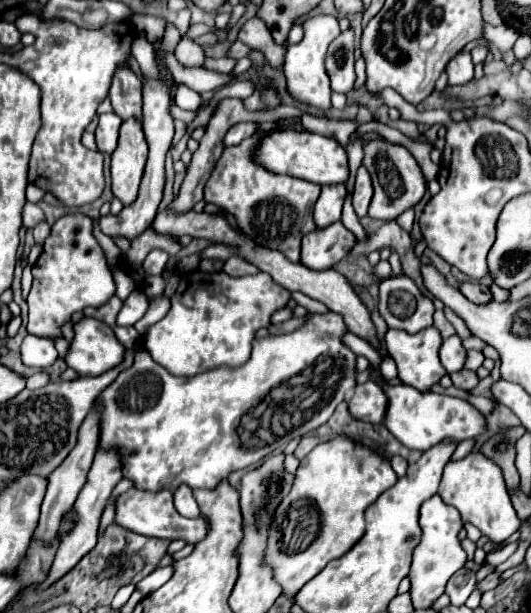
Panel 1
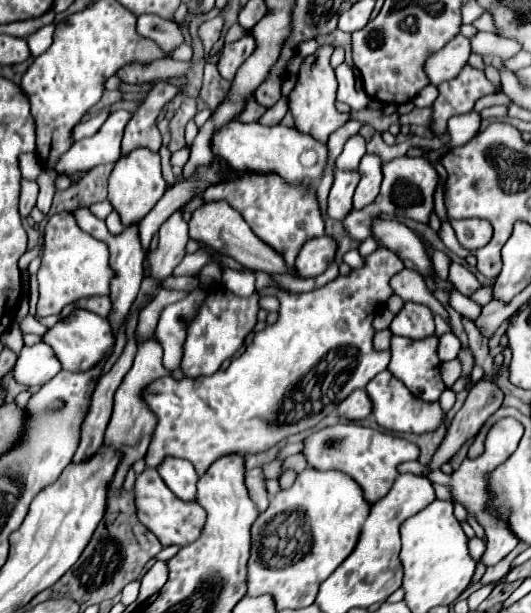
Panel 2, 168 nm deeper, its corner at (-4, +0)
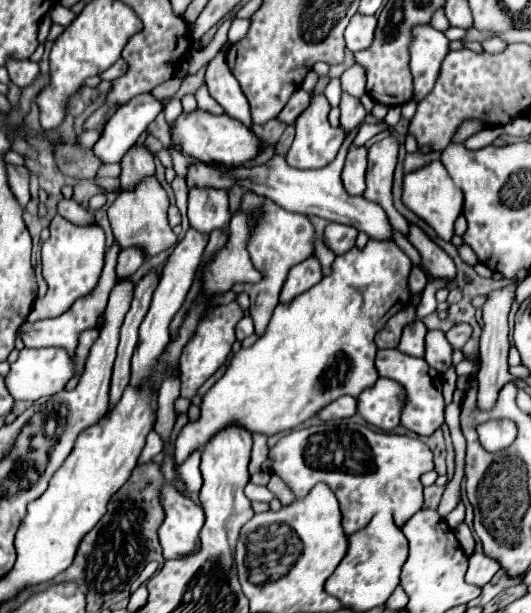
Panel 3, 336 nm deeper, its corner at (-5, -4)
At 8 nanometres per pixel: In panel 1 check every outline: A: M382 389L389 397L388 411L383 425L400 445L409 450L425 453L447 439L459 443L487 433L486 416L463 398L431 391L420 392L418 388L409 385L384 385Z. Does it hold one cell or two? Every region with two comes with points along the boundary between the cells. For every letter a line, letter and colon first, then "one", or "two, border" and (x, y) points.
A: one

